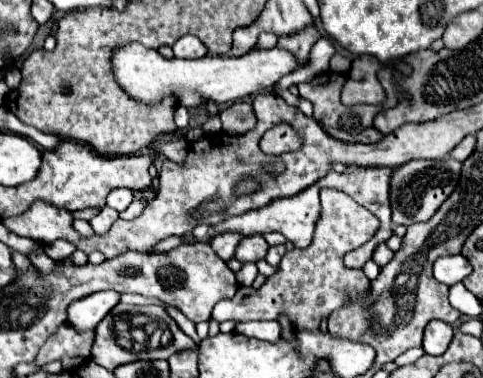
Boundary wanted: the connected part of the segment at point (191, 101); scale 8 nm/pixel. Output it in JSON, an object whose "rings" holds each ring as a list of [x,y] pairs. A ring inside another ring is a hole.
{"rings":[[[126,43],[114,47],[112,75],[118,87],[140,105],[158,105],[164,97],[174,97],[182,107],[200,107],[208,101],[230,103],[246,95],[272,89],[280,77],[292,73],[300,65],[284,49],[252,49],[242,57],[208,55],[200,59],[166,59],[156,49],[146,49],[142,43]]]}

